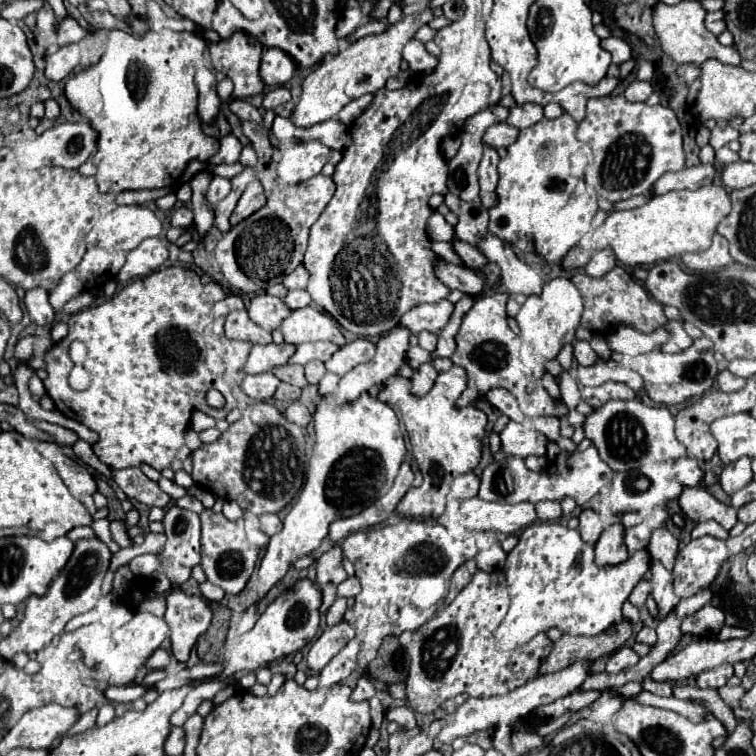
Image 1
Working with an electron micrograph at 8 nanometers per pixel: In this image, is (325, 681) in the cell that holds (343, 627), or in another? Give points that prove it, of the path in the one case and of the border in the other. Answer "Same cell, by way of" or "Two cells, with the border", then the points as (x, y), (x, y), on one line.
Two cells, with the border (317, 673), (321, 672), (325, 665), (351, 639), (357, 637)

